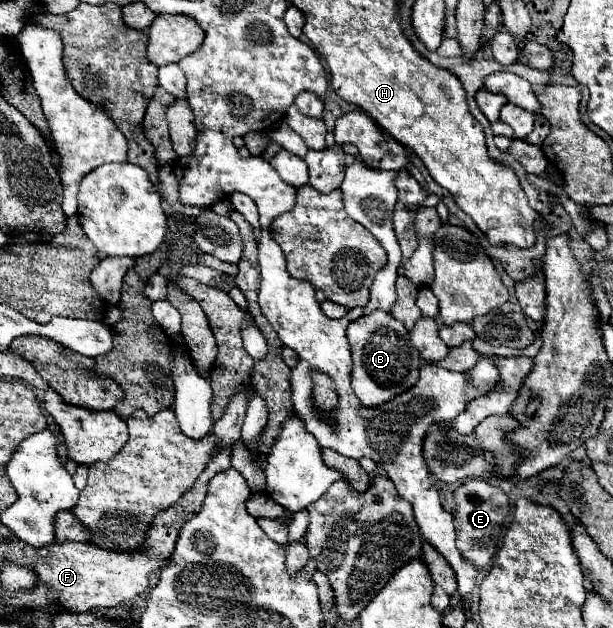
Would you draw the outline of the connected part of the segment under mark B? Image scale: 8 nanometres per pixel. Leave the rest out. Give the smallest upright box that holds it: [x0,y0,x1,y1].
[347,311,421,407]

